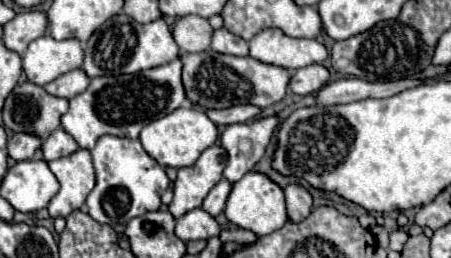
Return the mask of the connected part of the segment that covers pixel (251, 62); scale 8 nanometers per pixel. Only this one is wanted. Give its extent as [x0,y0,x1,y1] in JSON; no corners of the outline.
[179,51,291,111]

